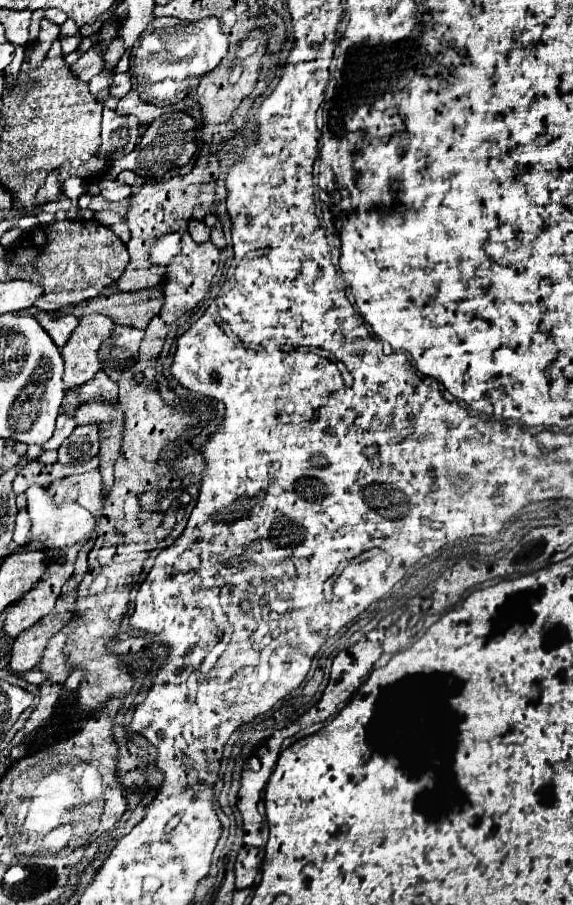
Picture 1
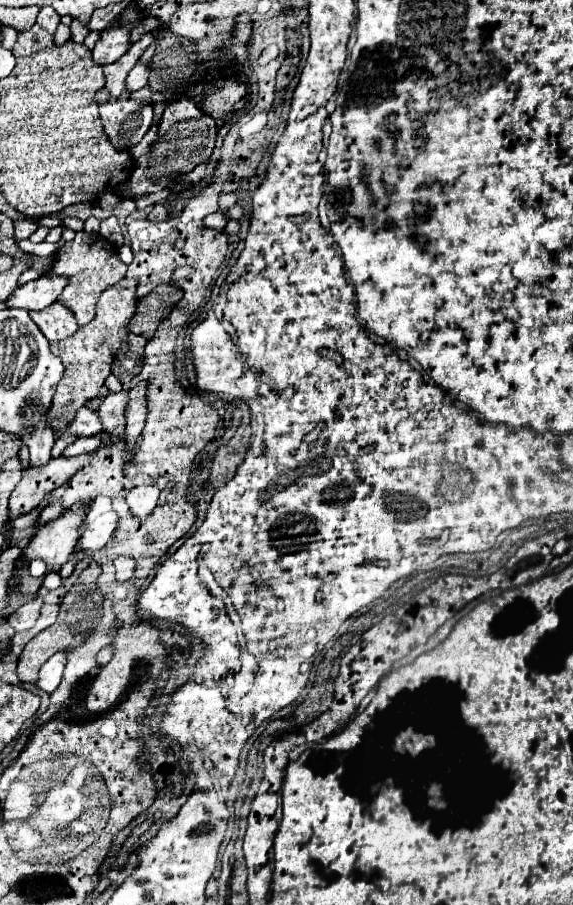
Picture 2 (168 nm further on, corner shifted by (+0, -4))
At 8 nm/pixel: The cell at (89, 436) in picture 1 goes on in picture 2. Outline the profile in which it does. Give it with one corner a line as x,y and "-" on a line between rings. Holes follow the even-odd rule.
121,390
117,394
107,394
105,400
99,406
99,418
103,422
103,434
101,438
121,438
123,426
125,426
125,404
127,404
127,392

